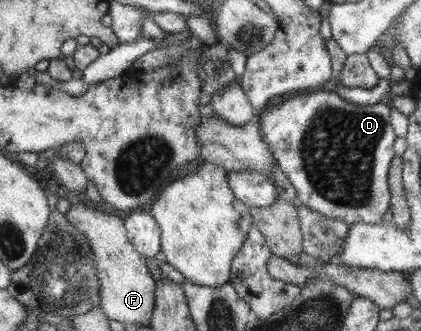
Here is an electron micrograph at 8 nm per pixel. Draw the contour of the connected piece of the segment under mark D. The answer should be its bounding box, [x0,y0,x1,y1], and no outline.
[256,90,394,224]

